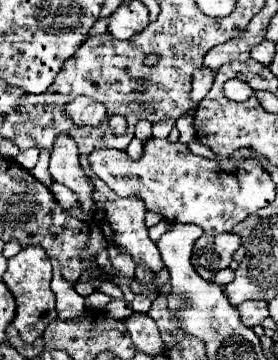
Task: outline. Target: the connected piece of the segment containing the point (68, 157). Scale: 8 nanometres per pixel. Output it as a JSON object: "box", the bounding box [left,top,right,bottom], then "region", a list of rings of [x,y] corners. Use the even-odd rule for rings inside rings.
{"box":[49,136,95,216],"region":[[[59,136],[55,140],[55,148],[51,152],[51,166],[49,172],[55,182],[65,184],[69,190],[73,190],[79,196],[79,208],[83,214],[93,216],[95,214],[95,200],[93,182],[83,174],[83,168],[79,166],[77,146],[69,136]]]}

